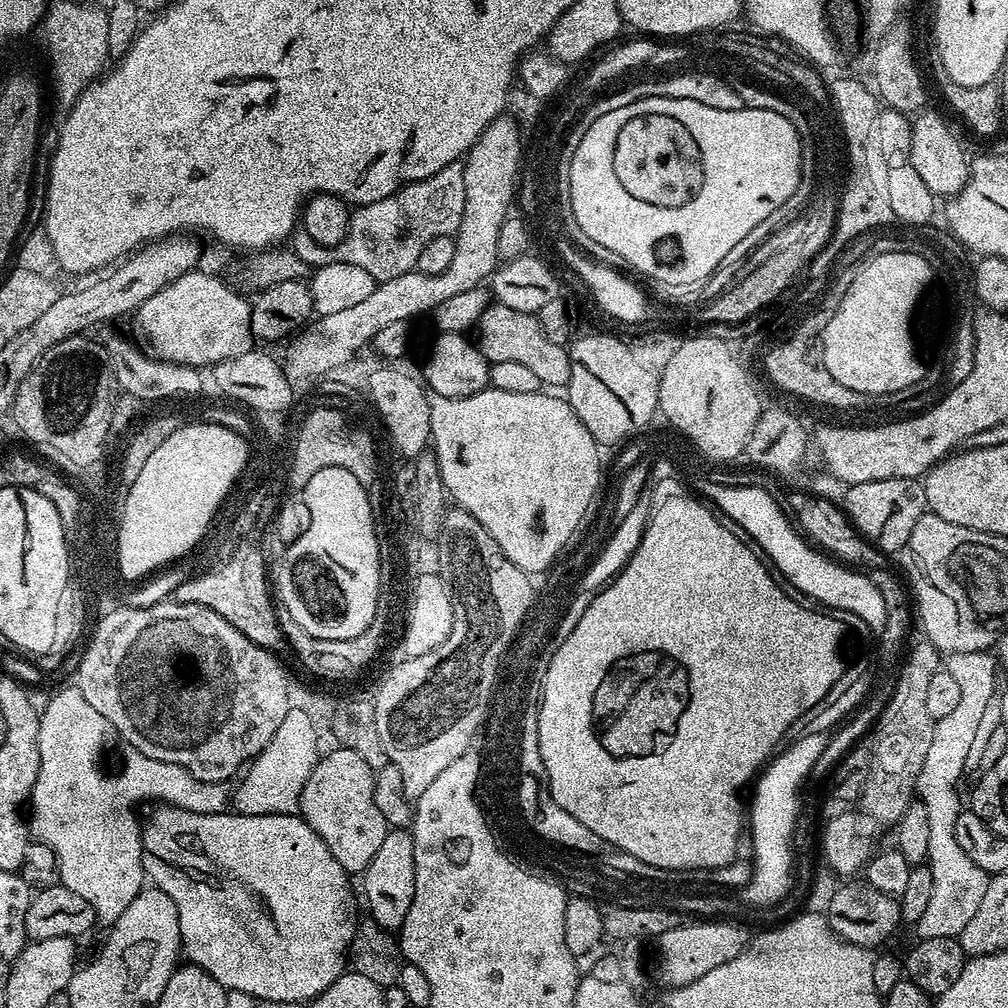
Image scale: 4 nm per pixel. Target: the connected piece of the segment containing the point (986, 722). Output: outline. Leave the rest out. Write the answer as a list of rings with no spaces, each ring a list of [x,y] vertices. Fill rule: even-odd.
[[[991,651],[949,652],[946,671],[954,674],[954,679],[958,681],[961,689],[959,701],[952,713],[936,722],[934,739],[930,741],[930,750],[926,754],[926,762],[922,762],[915,786],[919,799],[923,800],[926,810],[930,810],[930,850],[926,867],[934,874],[934,891],[930,894],[930,903],[926,905],[926,914],[922,914],[914,926],[915,935],[922,940],[959,937],[970,918],[977,913],[990,879],[989,873],[984,872],[982,866],[977,866],[962,851],[962,846],[958,846],[958,838],[954,838],[957,809],[938,806],[940,796],[944,800],[952,800],[956,796],[960,760],[980,757],[994,730],[1003,725],[1001,704],[999,699],[994,698],[998,692],[998,660]]]

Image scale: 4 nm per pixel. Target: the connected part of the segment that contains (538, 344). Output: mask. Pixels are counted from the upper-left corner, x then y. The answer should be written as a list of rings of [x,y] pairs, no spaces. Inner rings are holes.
[[[492,302],[480,318],[479,330],[478,347],[480,353],[487,358],[489,365],[494,362],[518,362],[528,367],[539,378],[541,385],[549,389],[560,390],[567,385],[570,378],[568,348],[549,338],[533,313],[510,310],[510,306]]]

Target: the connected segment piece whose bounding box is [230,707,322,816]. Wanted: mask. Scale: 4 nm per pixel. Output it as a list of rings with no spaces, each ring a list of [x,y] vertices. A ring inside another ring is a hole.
[[[289,707],[274,738],[270,738],[256,759],[247,765],[243,773],[244,781],[235,785],[231,793],[231,807],[241,816],[297,815],[300,811],[300,795],[321,755],[322,744],[316,738],[314,723],[309,715],[298,708]]]

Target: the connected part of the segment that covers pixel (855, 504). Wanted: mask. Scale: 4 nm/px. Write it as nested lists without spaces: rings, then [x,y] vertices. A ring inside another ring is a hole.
[[[882,478],[874,482],[858,482],[847,485],[843,491],[842,511],[849,523],[860,536],[885,554],[899,553],[907,548],[918,518],[928,512],[924,485],[916,478]]]

